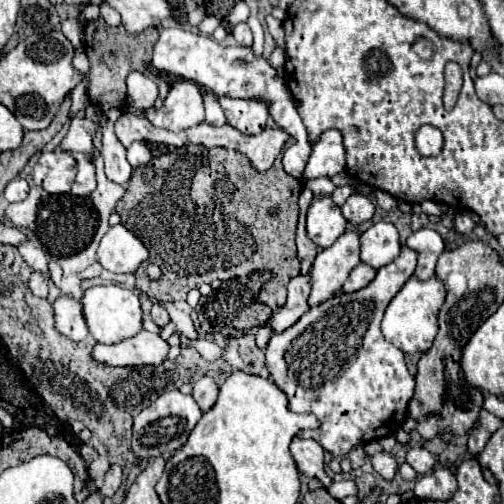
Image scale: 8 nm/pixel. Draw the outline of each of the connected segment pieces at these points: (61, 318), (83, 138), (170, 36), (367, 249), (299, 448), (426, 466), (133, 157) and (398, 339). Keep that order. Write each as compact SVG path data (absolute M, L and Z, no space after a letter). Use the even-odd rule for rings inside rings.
M59 297L53 303L53 313L55 313L55 327L61 335L65 335L71 341L83 341L87 339L87 323L81 313L81 303L77 299L65 299Z
M73 117L71 123L69 123L69 129L61 141L61 149L63 151L79 151L79 153L91 153L93 145L91 145L91 137L93 137L93 131L95 131L97 123L93 123L91 119L83 117L83 119L77 119Z
M181 27L161 29L159 41L155 43L153 53L155 53L153 65L159 71L167 71L177 77L195 81L219 97L223 95L223 97L233 97L233 99L265 99L265 103L269 103L269 115L275 121L275 125L295 137L295 145L284 152L283 169L293 177L303 175L305 163L311 153L307 129L293 105L291 93L289 93L283 77L277 75L277 71L269 65L269 61L263 55L257 57L251 47L223 47L221 51L199 53L199 33L185 31Z
M379 221L361 233L361 263L375 271L389 265L401 253L399 231L393 223Z
M295 437L293 443L291 443L291 455L293 455L301 475L317 477L323 483L323 487L331 487L333 479L325 471L323 449L321 449L321 445L317 441Z
M415 447L415 449L409 449L407 451L407 463L419 473L419 475L425 475L429 471L433 471L437 459L433 453L429 453L425 447Z
M135 141L127 147L127 161L131 163L131 167L141 167L145 163L151 161L151 151L145 143L141 141Z
M411 277L401 291L391 299L389 307L385 309L385 317L381 321L381 333L387 341L391 341L395 347L399 347L403 353L425 353L433 345L433 339L437 335L437 313L445 301L445 287L437 277L431 277L427 281L419 281Z

